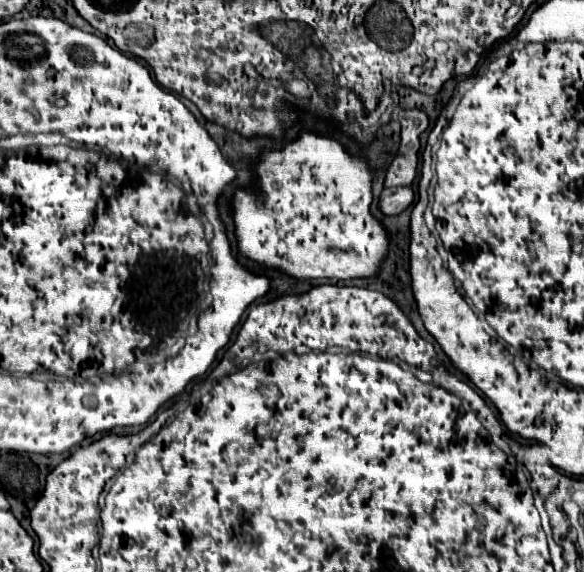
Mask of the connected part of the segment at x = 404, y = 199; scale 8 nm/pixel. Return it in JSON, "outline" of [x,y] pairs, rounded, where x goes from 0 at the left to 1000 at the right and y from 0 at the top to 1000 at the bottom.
{"outline":[[[666,327],[666,330],[656,330],[649,362],[659,376],[683,376],[707,355],[707,344],[711,337],[704,327]]]}

